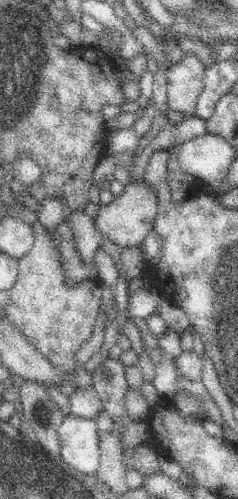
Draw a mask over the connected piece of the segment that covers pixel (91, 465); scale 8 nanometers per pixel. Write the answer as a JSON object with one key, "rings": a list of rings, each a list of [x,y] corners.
{"rings":[[[65,415],[58,428],[62,464],[81,475],[95,475],[99,466],[98,428],[93,419]]]}

